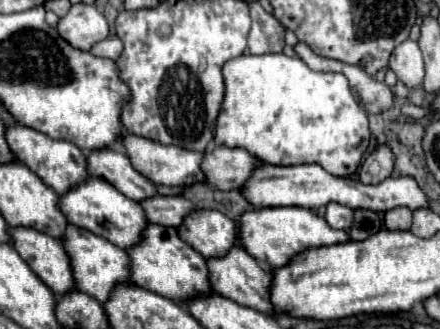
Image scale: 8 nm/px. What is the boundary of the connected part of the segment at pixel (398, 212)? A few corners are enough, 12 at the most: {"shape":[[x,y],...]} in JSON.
{"shape":[[395,207],[385,213],[389,231],[407,231],[413,211]]}

